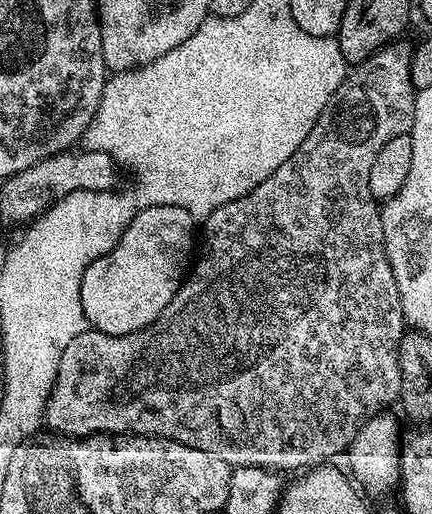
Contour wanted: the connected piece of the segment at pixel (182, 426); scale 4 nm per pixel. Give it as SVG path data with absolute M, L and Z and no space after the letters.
M394 42L379 49L347 75L346 81L338 87L326 109L318 116L308 138L300 142L284 166L279 166L273 174L264 178L256 190L220 206L211 216L205 217L203 224L206 225L200 228L200 251L182 285L178 287L178 293L172 302L168 302L168 306L164 306L156 322L144 326L144 330L119 336L87 330L68 342L68 350L64 350L60 358L56 382L46 399L44 424L47 429L50 427L54 431L51 433L62 438L99 434L160 436L164 440L175 440L196 450L204 450L204 454L216 454L216 458L224 458L231 469L269 468L287 474L293 468L305 470L315 464L333 461L333 456L341 457L350 447L358 427L367 418L389 409L386 407L401 397L398 347L404 331L402 307L396 290L396 278L386 257L382 213L374 195L368 190L368 174L384 142L407 135L414 121L416 89L410 81L412 48L409 43L402 43Z

